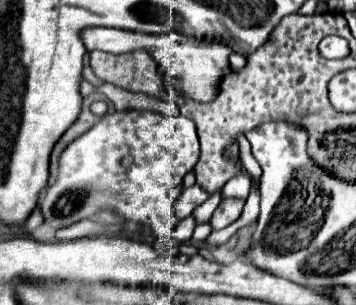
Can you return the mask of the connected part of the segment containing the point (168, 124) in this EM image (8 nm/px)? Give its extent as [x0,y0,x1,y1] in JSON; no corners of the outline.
[40,110,200,238]

